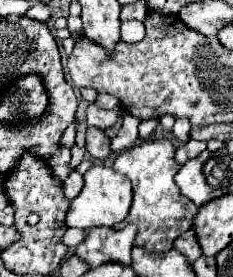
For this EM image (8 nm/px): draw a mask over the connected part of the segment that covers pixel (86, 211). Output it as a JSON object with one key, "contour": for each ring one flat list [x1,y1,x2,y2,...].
{"contour":[[93,164,87,172,85,172,85,186,81,190,81,194,77,198,71,200,69,212,67,212,67,226,75,226,75,228,93,228,93,226,113,226,115,222,121,222,131,206,131,182,115,172,109,166,97,166]]}

